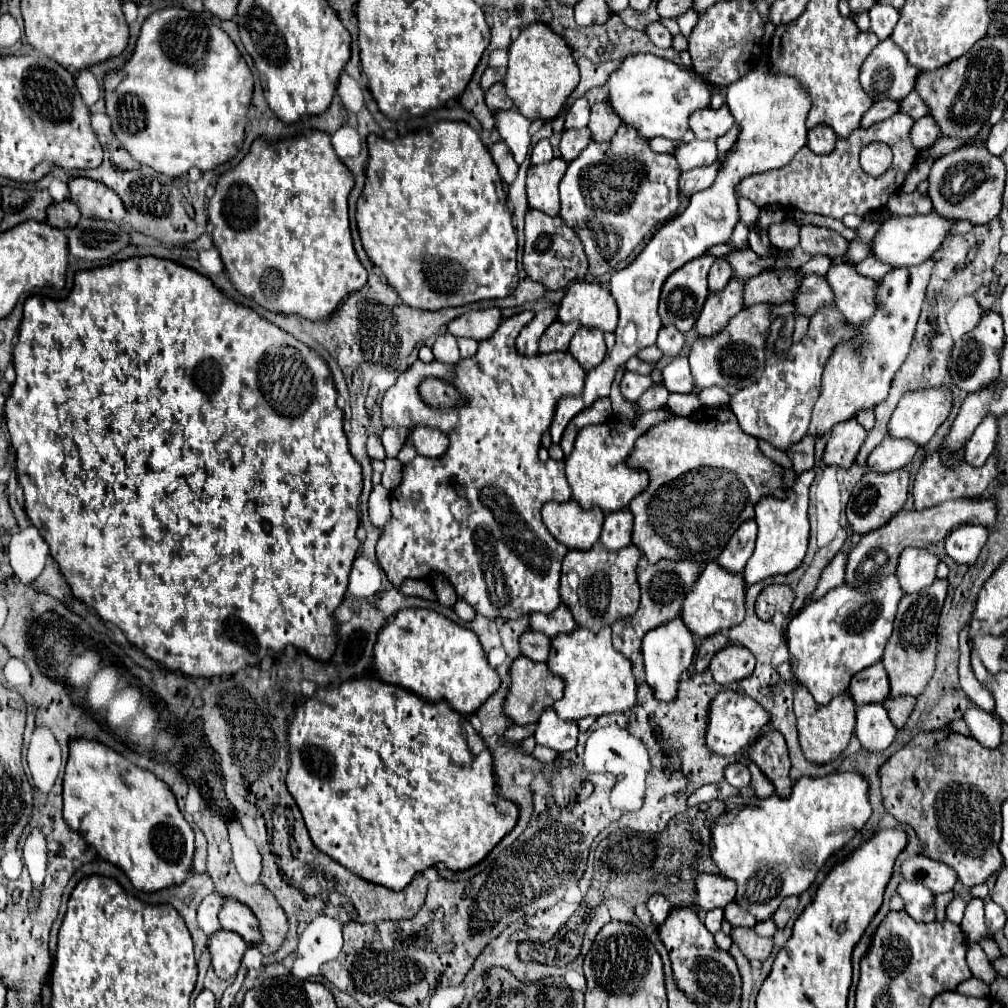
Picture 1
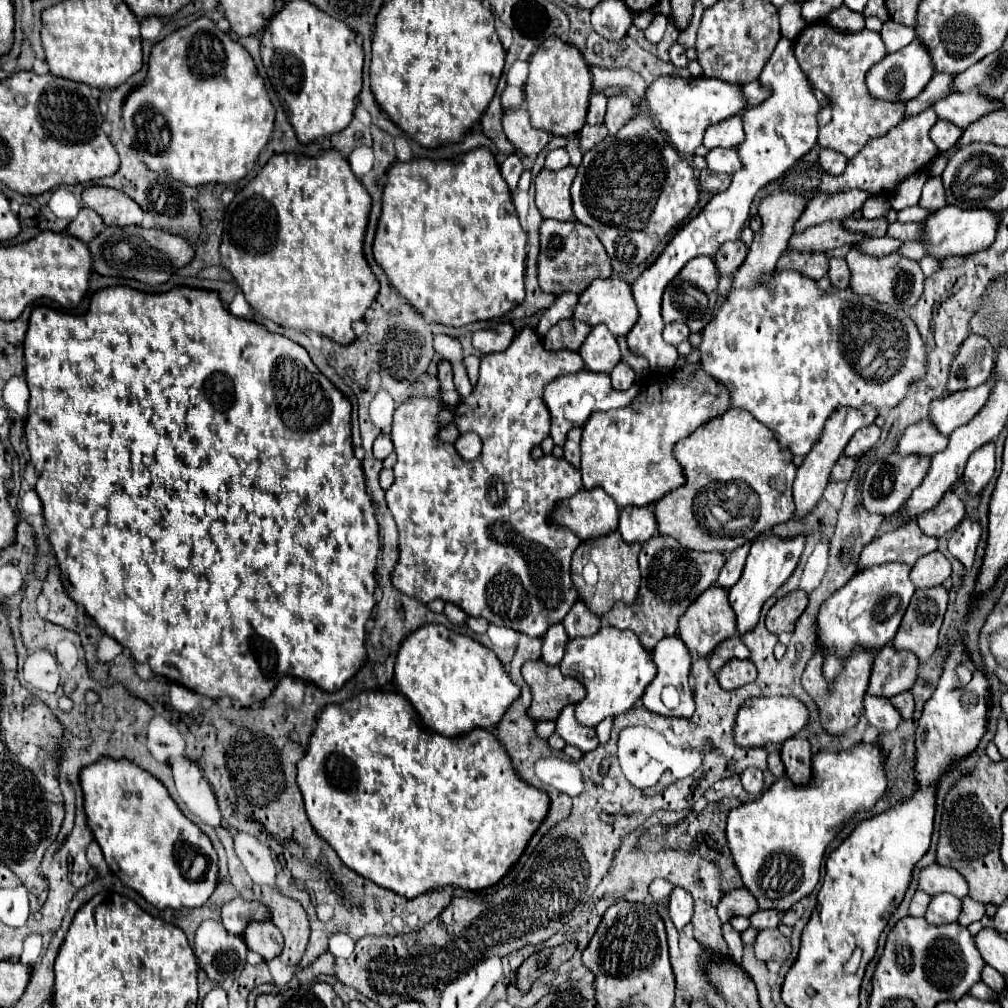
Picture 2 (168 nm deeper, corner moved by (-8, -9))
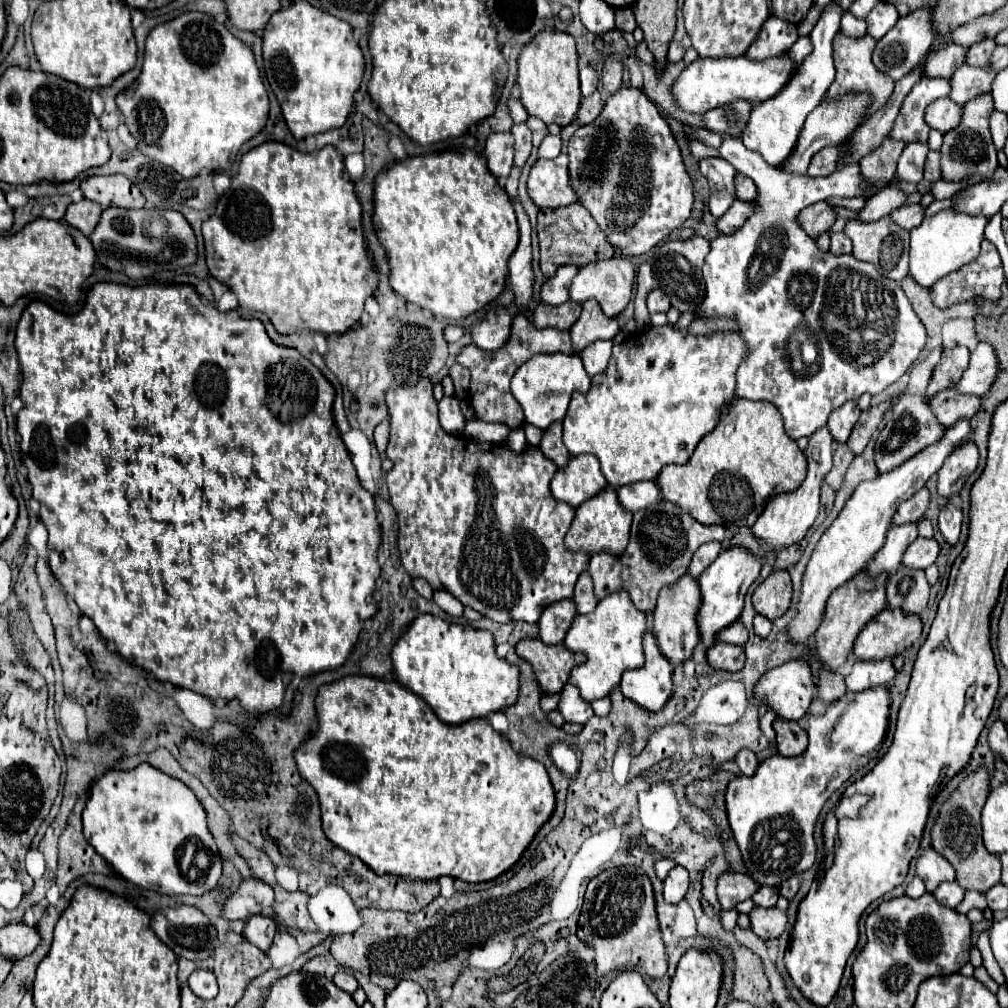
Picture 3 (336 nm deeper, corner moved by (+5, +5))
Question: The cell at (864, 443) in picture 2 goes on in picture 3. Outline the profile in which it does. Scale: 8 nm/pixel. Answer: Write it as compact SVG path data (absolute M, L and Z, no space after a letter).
M846 401L842 409L836 409L828 419L828 431L836 443L846 443L850 437L850 429L860 417L860 407L856 401Z

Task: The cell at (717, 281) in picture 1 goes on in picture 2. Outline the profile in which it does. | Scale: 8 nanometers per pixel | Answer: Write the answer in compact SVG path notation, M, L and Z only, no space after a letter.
M741 241L725 243L715 257L715 267L719 271L719 277L727 277L727 275L731 277L745 261L745 255L747 255L747 247Z

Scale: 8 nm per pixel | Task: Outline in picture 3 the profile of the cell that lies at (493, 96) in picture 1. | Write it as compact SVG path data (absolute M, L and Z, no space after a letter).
M526 123L514 125L510 129L510 133L514 135L516 143L514 143L514 165L518 169L522 169L530 157L530 149L532 149L532 131L528 129Z

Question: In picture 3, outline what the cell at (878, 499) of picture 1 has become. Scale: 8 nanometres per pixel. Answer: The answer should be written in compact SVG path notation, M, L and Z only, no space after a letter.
M908 391L902 393L890 411L886 427L880 431L880 435L876 439L874 459L876 459L878 473L886 473L886 471L902 465L904 461L908 461L922 449L926 449L928 445L938 443L944 437L944 433L946 433L946 427L938 425L938 421L934 421L930 407L924 403L924 399L920 395L912 395Z

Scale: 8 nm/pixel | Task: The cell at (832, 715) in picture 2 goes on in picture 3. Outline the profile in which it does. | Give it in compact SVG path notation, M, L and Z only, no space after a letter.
M866 569L862 573L856 573L854 579L850 579L846 585L838 587L830 595L822 623L814 633L816 647L818 647L818 659L822 657L820 661L824 663L824 667L830 667L832 671L836 671L846 661L860 629L872 617L876 617L884 609L884 605L886 605L886 581L878 581L878 585L874 585L874 581L866 581Z

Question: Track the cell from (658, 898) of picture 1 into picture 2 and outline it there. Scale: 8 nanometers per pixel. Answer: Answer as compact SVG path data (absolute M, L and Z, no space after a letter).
M675 887L669 895L669 917L673 921L673 925L681 931L693 915L693 899L689 895L689 891Z

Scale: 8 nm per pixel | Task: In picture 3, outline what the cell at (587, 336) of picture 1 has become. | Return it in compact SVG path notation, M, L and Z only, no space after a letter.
M588 299L582 305L582 313L580 313L578 321L570 329L574 351L584 349L588 343L598 341L598 339L614 339L614 335L618 331L620 331L618 321L612 317L606 317L602 313L598 301Z

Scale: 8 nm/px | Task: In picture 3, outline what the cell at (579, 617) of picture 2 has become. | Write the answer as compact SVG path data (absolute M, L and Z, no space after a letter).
M590 573L580 575L576 589L574 589L574 601L576 601L576 607L578 607L578 615L586 615L586 613L596 609L598 599L594 597L594 585L592 585Z

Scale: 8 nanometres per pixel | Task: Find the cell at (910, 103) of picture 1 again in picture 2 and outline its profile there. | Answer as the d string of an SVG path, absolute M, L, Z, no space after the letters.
M967 91L967 93L951 93L947 99L939 99L939 103L933 103L933 107L939 119L951 121L957 127L965 129L969 123L977 121L981 115L1001 109L1003 101L991 101L985 95Z

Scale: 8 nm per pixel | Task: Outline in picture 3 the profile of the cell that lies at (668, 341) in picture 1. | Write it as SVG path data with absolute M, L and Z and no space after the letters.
M652 289L648 293L648 311L650 313L666 313L670 309L670 301L666 297L666 293L662 293L662 289Z

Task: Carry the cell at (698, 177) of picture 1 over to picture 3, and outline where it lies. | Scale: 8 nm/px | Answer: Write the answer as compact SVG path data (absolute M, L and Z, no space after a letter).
M702 159L700 171L708 179L710 197L718 201L708 201L710 213L720 219L734 201L734 179L736 169L726 159Z

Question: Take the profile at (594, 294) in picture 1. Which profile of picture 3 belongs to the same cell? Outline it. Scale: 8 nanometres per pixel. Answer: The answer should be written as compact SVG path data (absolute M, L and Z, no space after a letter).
M612 257L612 259L606 259L606 261L588 263L588 265L580 267L580 271L574 277L572 287L570 287L570 299L576 301L576 303L596 299L606 317L616 317L628 305L630 295L632 295L632 285L634 285L634 267L632 267L632 263L626 257Z

